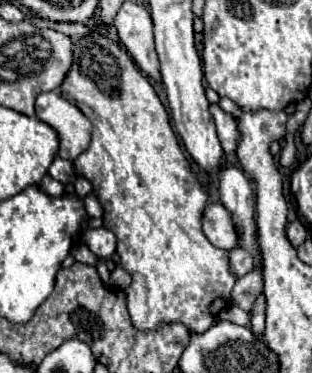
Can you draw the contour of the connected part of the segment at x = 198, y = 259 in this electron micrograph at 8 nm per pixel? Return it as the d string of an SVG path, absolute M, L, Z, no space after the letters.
M96 34L96 36L86 36L86 38L80 38L80 40L74 42L74 62L72 62L72 68L70 68L70 72L66 74L66 78L64 78L62 86L60 86L60 94L62 94L64 100L74 104L92 122L92 140L90 140L90 146L74 160L74 168L76 168L78 176L86 178L92 184L94 196L98 198L98 202L102 204L102 210L104 210L104 216L102 216L104 226L116 234L116 242L118 242L116 252L120 256L120 266L132 276L132 284L126 288L126 294L128 294L128 312L130 312L132 324L136 328L140 328L140 330L152 330L152 328L158 328L158 326L162 326L166 322L182 322L182 324L188 326L190 332L192 330L194 332L208 330L214 324L218 312L222 308L226 308L226 304L230 302L230 290L232 290L236 278L228 270L228 252L212 246L208 242L208 238L204 236L204 232L202 232L200 218L202 218L202 210L204 210L206 200L208 200L208 192L204 190L204 186L192 174L190 164L188 164L188 160L186 160L186 156L184 156L184 152L182 152L182 148L178 144L178 138L176 138L176 134L174 134L174 130L170 126L170 118L166 114L166 108L158 100L158 96L156 96L154 88L150 86L148 78L134 66L132 58L126 54L126 50L118 42L110 40L104 34Z

